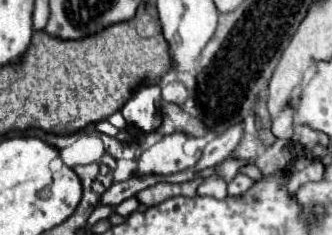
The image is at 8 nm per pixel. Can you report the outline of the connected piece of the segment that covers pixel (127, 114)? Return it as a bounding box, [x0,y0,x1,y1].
[121,83,161,133]

